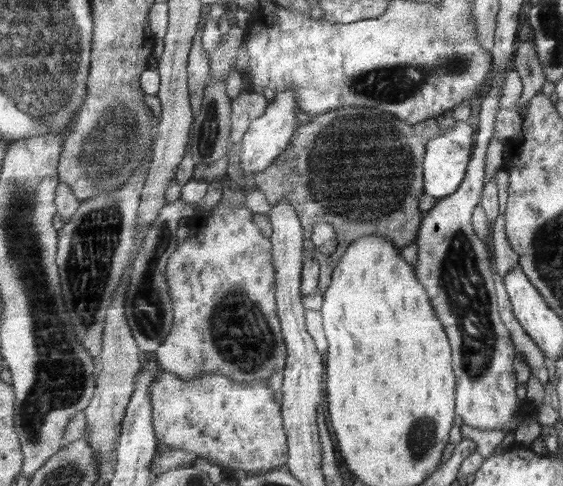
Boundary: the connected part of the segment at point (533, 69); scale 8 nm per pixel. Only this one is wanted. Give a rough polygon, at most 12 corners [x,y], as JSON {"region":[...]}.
{"region":[[517,45],[513,67],[523,79],[521,113],[547,82],[537,45]]}

